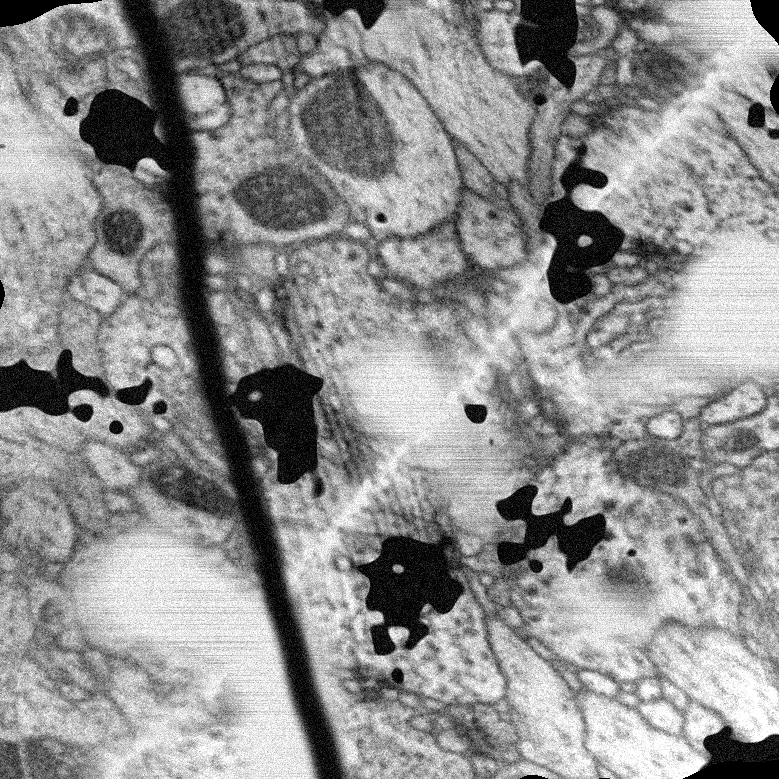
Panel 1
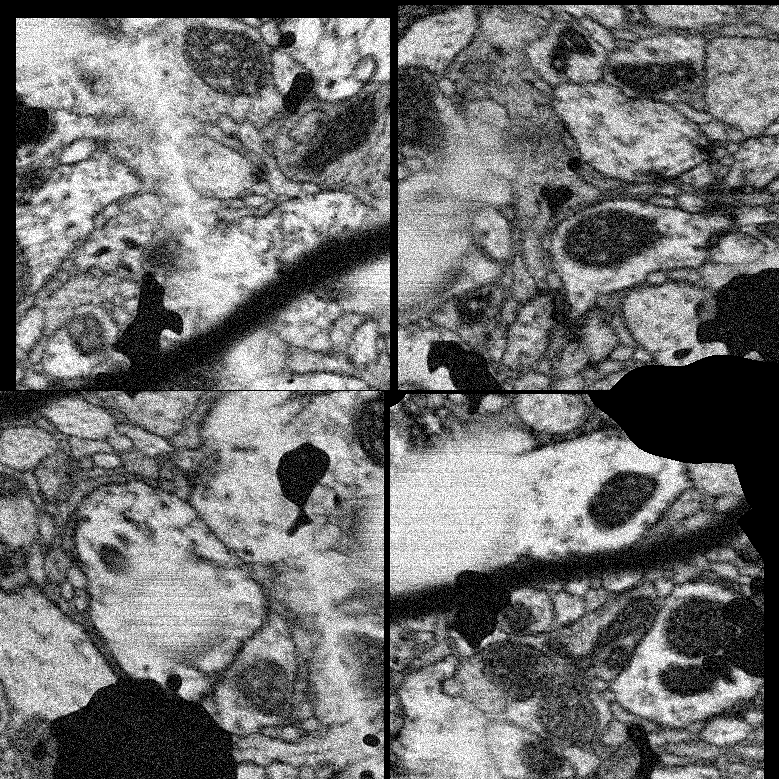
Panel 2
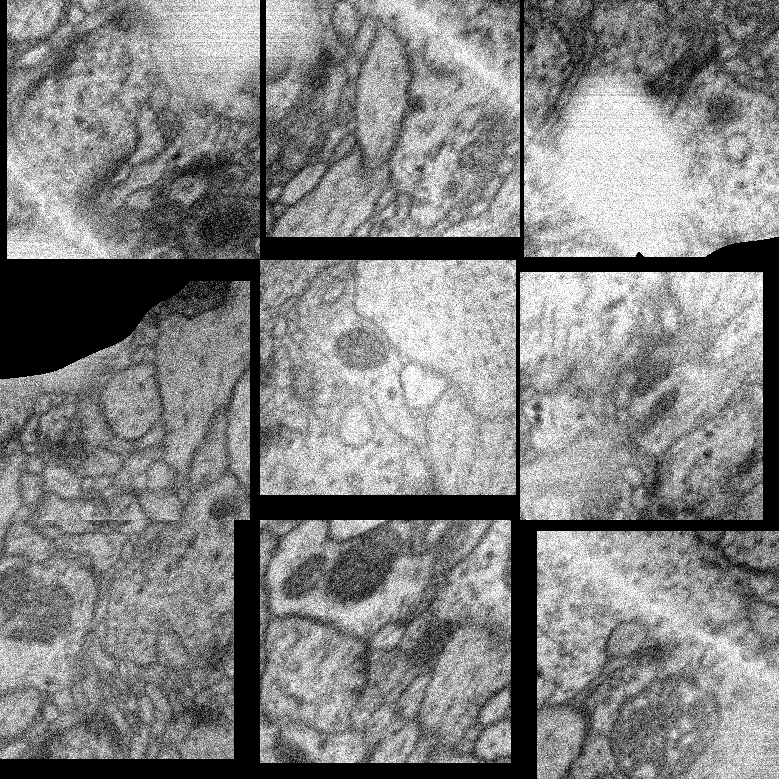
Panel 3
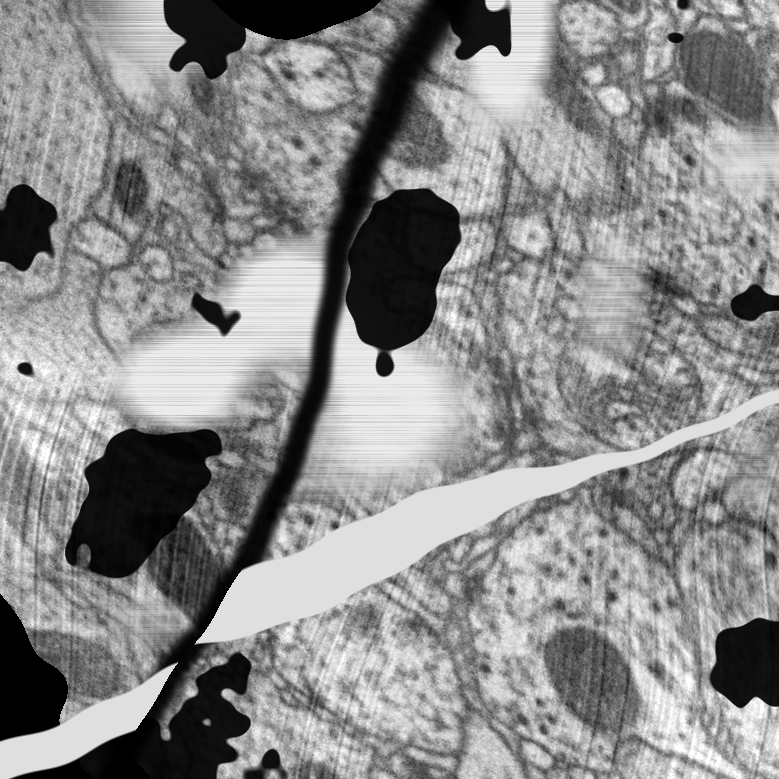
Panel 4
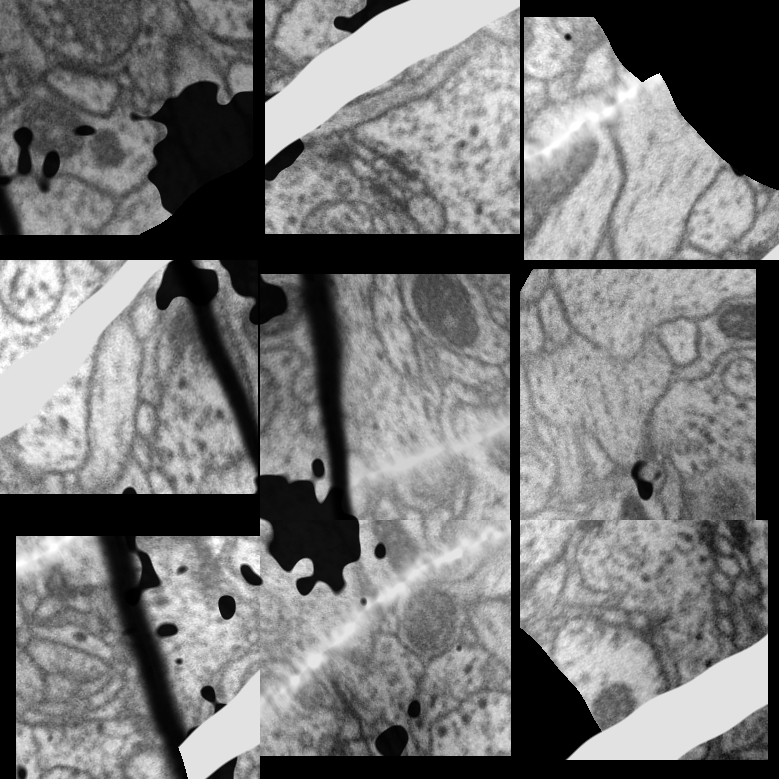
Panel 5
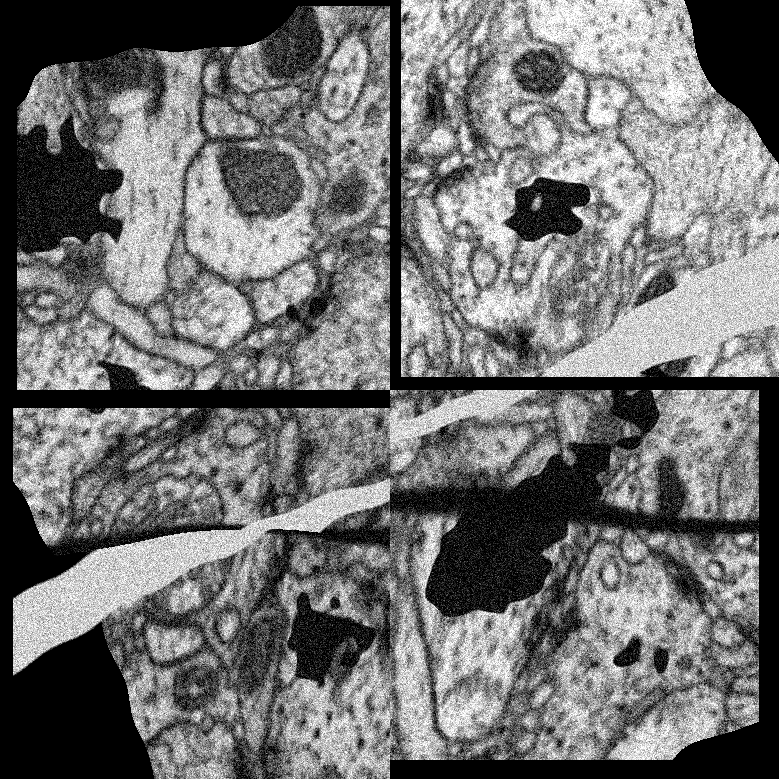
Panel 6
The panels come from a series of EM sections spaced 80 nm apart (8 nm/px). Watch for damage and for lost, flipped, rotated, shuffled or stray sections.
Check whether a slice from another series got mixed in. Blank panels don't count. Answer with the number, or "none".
2

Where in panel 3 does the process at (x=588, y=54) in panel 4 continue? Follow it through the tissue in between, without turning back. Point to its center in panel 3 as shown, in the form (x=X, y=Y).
(x=128, y=402)

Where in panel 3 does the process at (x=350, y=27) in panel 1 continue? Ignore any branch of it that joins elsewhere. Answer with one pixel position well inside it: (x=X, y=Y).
(x=22, y=540)

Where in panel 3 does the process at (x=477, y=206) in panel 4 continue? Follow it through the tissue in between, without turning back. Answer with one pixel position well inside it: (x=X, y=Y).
(x=13, y=624)

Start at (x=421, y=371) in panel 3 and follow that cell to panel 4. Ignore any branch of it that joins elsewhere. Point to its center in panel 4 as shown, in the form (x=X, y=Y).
(x=98, y=240)

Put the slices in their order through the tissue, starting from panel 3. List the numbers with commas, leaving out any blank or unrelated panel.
3, 5, 6, 1, 4

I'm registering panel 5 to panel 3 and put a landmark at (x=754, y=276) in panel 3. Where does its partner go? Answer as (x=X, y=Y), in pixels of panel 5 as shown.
(x=581, y=392)

